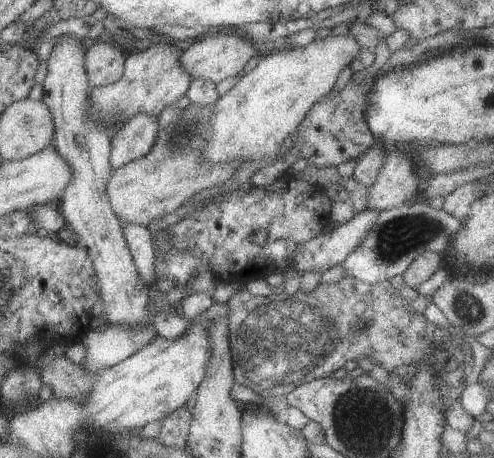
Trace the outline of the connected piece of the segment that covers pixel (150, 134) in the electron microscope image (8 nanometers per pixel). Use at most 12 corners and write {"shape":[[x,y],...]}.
{"shape":[[139,113],[110,137],[110,168],[145,156],[157,118]]}

